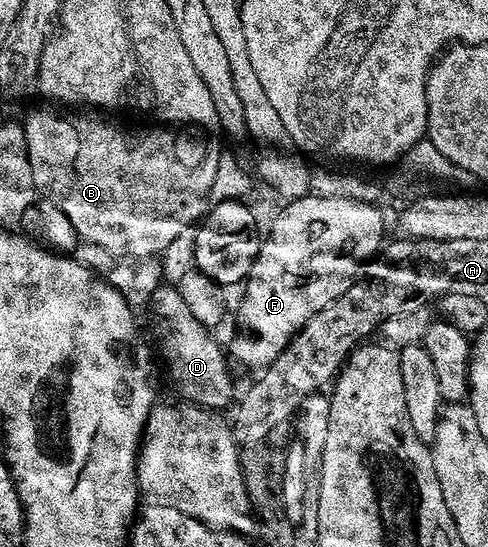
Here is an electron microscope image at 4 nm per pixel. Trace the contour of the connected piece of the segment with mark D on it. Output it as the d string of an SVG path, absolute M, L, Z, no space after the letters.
M176 285L157 287L155 293L151 293L147 311L153 314L153 331L157 334L157 347L161 350L162 357L165 358L165 367L169 370L169 375L173 378L178 393L181 394L178 396L182 400L196 403L198 407L225 409L227 406L226 408L228 408L234 402L235 394L233 395L233 375L229 372L230 360L227 358L226 348L224 351L217 344L217 339L213 336L216 334L210 328L199 325L199 321L195 321L195 316L191 314L191 308L183 301Z

